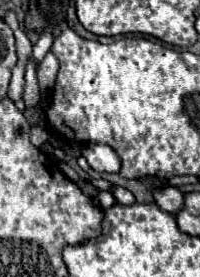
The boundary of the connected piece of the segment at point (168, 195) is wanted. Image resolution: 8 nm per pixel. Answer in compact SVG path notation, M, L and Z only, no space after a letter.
M173 186L159 188L159 190L153 190L153 200L161 210L175 214L183 206L183 192Z

